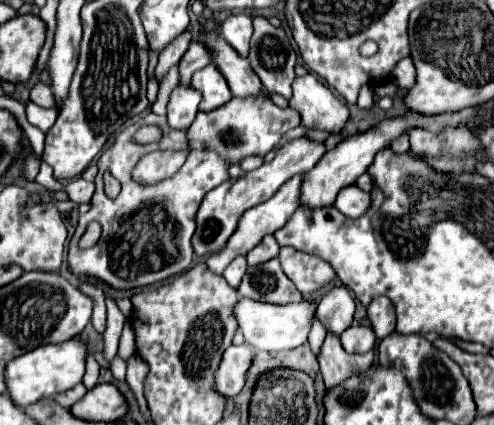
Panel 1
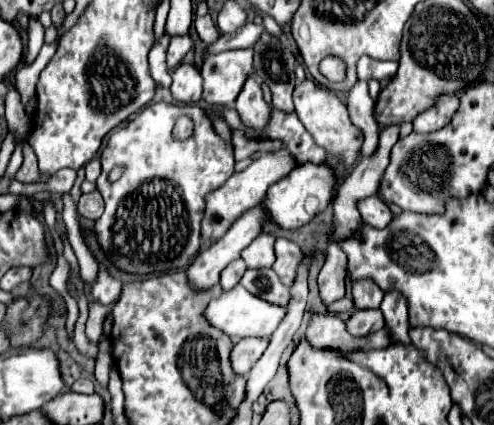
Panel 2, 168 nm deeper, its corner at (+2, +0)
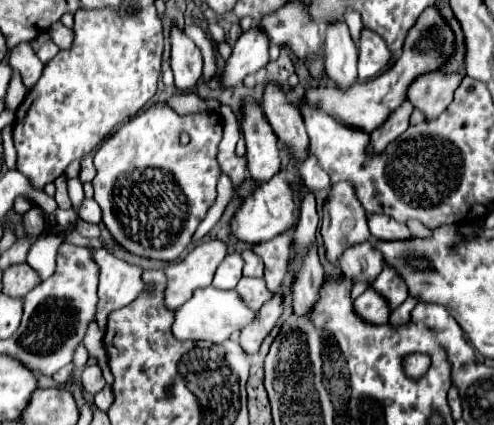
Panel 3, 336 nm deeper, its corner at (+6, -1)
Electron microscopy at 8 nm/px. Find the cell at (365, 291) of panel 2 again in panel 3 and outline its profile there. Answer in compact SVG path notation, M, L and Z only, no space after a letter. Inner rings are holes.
M369 239L363 241L361 245L353 245L345 249L339 261L339 269L343 271L343 275L355 281L367 279L369 285L373 283L373 279L381 273L381 265L383 265L383 257L381 253L377 253L377 249L373 249L373 241L375 239Z

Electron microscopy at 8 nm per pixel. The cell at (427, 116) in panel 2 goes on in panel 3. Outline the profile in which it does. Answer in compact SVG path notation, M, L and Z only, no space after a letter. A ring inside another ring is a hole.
M433 71L423 73L409 85L409 101L421 109L427 119L439 117L443 109L453 101L455 89L461 85L461 73L447 73L447 71Z

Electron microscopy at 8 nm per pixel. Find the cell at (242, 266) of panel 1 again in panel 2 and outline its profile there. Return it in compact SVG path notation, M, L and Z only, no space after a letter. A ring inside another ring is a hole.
M239 258L239 260L233 260L223 272L221 272L221 286L223 286L223 290L231 290L233 286L237 286L237 282L241 280L241 276L245 274L245 270L247 270L247 266L245 266L245 262Z

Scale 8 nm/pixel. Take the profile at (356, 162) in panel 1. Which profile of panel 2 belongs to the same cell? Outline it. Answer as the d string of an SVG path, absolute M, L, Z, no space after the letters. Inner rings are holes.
M305 162L305 164L299 164L295 170L291 170L273 188L269 188L269 194L263 200L263 204L269 216L273 218L273 222L279 224L281 228L301 228L331 204L335 194L335 184L337 184L337 174L333 168L329 168L327 164L317 166L317 164Z

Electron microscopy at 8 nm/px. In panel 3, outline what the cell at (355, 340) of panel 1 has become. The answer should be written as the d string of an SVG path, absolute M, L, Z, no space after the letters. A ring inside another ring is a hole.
M369 287L363 295L355 299L355 311L359 313L361 319L369 323L385 323L389 321L389 315L391 315L389 303L373 287Z

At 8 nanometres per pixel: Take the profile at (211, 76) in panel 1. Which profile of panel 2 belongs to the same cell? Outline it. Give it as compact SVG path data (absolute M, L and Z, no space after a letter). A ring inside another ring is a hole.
M253 48L209 56L201 66L203 100L209 106L233 108L243 82L253 70Z

